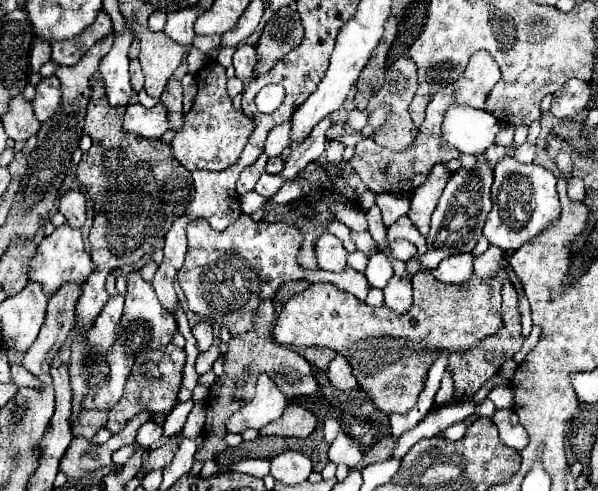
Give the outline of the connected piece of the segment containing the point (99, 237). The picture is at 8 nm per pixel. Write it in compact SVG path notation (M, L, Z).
M93 94L87 106L85 116L85 132L91 136L93 146L83 154L77 164L77 180L87 190L87 196L93 200L95 222L91 226L89 244L91 244L91 260L93 272L83 284L83 292L77 300L77 316L75 330L77 336L71 344L71 362L69 362L69 380L73 388L73 414L71 422L77 420L83 408L83 398L109 378L107 362L101 362L97 370L87 370L87 334L103 310L109 294L105 290L105 278L111 270L133 266L145 254L149 254L159 240L165 238L169 226L185 214L189 202L193 200L193 178L191 172L185 170L171 154L171 146L161 140L139 140L123 134L123 114L125 108L109 106L105 94Z

